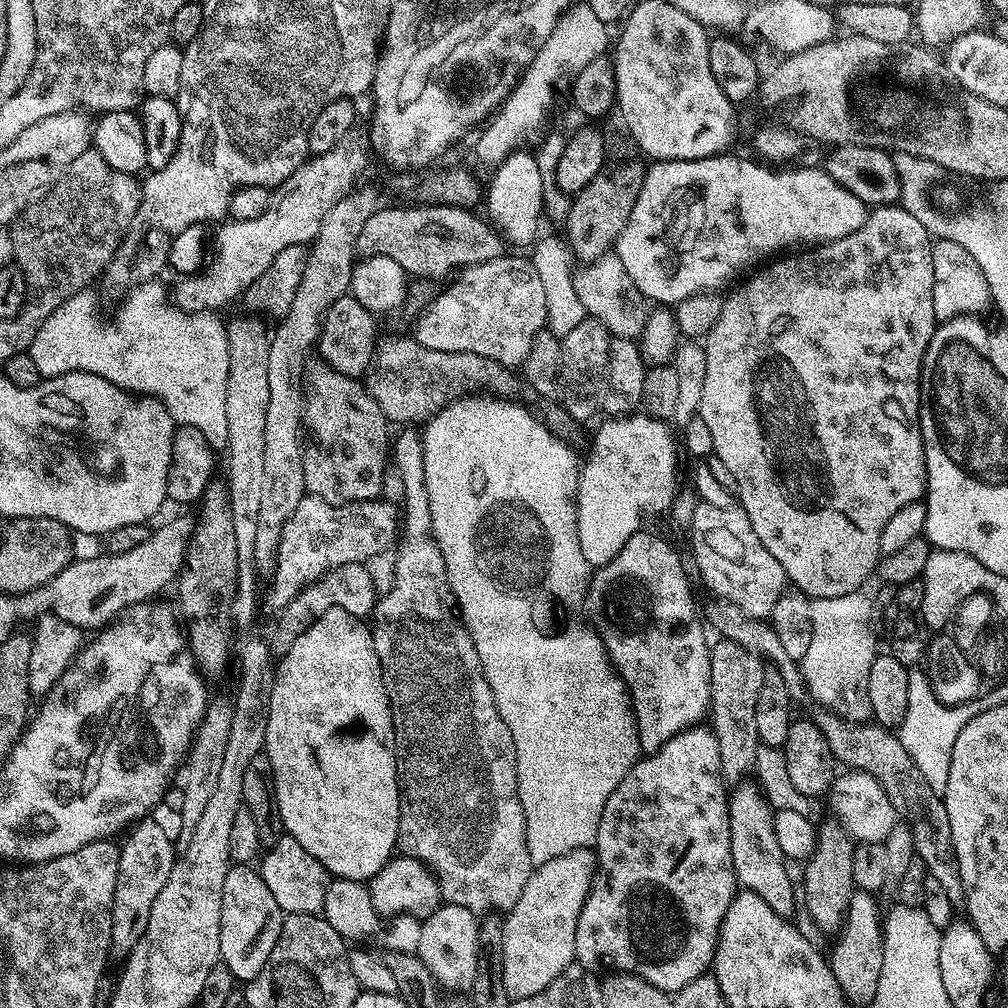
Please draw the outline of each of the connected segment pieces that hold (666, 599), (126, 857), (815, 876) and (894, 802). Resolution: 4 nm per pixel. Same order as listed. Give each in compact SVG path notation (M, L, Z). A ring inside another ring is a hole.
M636 532L631 533L631 535L628 536L628 541L626 542L626 546L622 546L622 550L618 550L618 554L616 555L613 560L610 562L606 562L602 565L602 567L595 569L591 573L589 582L588 582L588 599L586 601L586 619L589 624L592 625L593 628L596 629L596 633L600 635L600 640L602 643L604 643L604 648L608 652L608 658L612 661L612 667L615 668L616 673L621 676L621 678L624 680L624 684L626 687L628 687L628 694L632 698L632 712L636 716L636 729L638 730L638 738L640 739L640 751L644 754L651 754L653 752L656 752L659 750L659 748L662 747L666 742L670 742L670 738L672 736L677 736L678 733L684 732L687 730L687 728L699 725L701 723L700 720L703 718L705 719L706 713L709 711L710 708L710 640L707 640L706 637L704 637L704 628L705 625L702 623L700 625L700 620L698 617L696 617L696 600L694 597L692 597L692 588L690 585L688 585L688 576L686 573L684 573L684 564L682 561L680 561L680 556L678 553L675 552L674 549L671 548L670 545L667 544L666 541L663 540L660 536L655 536L652 532Z
M145 818L139 821L123 837L124 844L119 845L118 882L114 890L112 907L112 948L116 950L121 948L121 953L124 954L131 952L138 938L146 934L146 926L150 922L150 909L154 907L154 898L158 898L162 886L166 886L172 868L178 861L178 853L176 854L172 849L172 840L168 837L167 830L158 821L152 819Z
M830 818L816 830L816 845L804 866L802 904L808 907L812 920L824 932L835 934L844 922L846 906L856 888L854 882L854 850L856 844L836 818Z
M823 706L813 709L810 718L814 726L822 730L822 738L826 738L827 744L830 745L837 765L853 772L870 774L880 783L882 790L886 790L886 798L890 798L890 806L894 806L897 817L912 827L916 859L924 863L927 875L941 883L953 909L963 909L965 892L962 890L961 876L958 874L950 818L947 817L944 799L933 790L930 782L926 782L914 758L906 754L906 746L902 746L899 735L893 729L883 728L875 722L848 720Z

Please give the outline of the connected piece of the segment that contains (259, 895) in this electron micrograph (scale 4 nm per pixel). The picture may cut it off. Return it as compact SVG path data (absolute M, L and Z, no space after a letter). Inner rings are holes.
M236 864L229 868L226 882L222 882L222 922L220 923L220 959L232 971L237 981L247 982L253 980L264 968L270 950L274 950L276 940L280 937L282 922L286 913L274 902L274 894L262 882L259 871L246 864Z

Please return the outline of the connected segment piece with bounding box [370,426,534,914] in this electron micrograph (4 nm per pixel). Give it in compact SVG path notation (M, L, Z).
M404 426L395 433L390 444L390 460L394 472L401 476L406 494L402 507L402 531L398 536L396 565L392 568L392 585L388 593L381 595L376 602L376 611L370 617L372 641L378 654L378 662L382 666L384 685L388 701L392 707L394 722L394 738L396 739L396 780L400 784L400 821L398 822L398 848L405 856L414 856L421 864L431 866L436 880L440 883L441 897L447 903L457 904L477 914L491 913L493 910L512 908L522 898L522 890L526 890L526 882L531 878L534 865L526 846L526 822L522 814L522 802L518 798L518 782L516 781L516 751L514 738L510 738L510 730L506 722L502 722L502 714L498 714L498 706L492 703L488 693L488 685L480 675L476 652L472 649L472 636L463 622L456 596L448 581L448 571L440 545L436 542L436 534L432 529L432 511L430 510L430 494L426 486L426 462L424 461L424 437L412 426Z

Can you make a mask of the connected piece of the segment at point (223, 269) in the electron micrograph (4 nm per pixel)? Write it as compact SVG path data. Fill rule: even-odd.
M356 134L342 138L334 150L305 160L269 195L266 210L258 214L258 218L229 219L217 227L221 228L216 232L216 249L213 252L211 249L206 267L177 279L180 281L176 289L173 292L171 289L175 307L183 312L216 312L231 300L239 301L246 289L270 270L270 262L274 262L286 246L311 245L322 227L322 218L326 218L326 213L357 187L356 179L363 174L367 164L368 152Z

